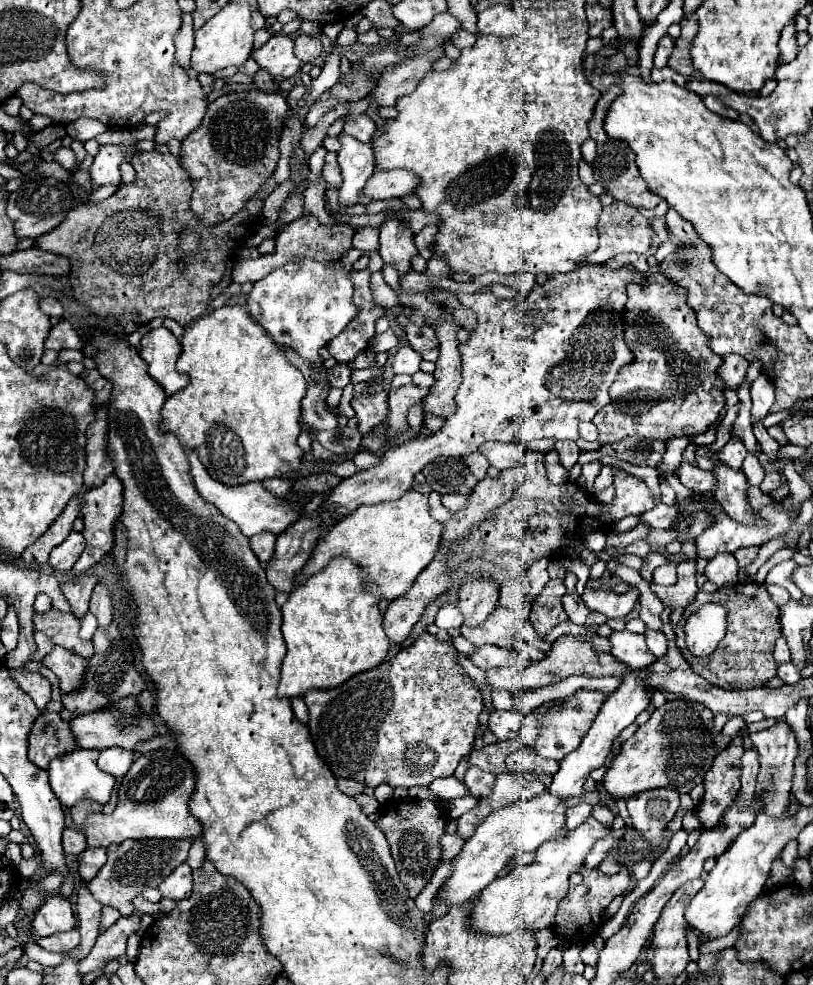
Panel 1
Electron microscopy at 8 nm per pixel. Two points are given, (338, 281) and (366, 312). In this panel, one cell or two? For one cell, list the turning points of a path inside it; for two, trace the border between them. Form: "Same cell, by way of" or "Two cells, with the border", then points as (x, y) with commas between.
Two cells, with the border (335, 337), (338, 337), (347, 328), (347, 325), (350, 324), (351, 319), (356, 317), (357, 306), (353, 301), (354, 287), (349, 277), (350, 273)

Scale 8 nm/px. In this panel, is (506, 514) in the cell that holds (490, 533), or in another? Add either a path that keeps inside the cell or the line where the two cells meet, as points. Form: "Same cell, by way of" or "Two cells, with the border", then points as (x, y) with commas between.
Same cell, by way of (494, 534), (501, 527)

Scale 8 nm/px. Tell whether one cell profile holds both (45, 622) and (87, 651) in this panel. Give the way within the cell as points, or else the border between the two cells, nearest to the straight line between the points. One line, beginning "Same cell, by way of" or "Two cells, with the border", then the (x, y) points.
Same cell, by way of (66, 630)

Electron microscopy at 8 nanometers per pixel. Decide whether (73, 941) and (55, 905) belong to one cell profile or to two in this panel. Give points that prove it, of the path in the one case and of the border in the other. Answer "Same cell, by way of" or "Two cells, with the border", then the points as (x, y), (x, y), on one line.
Two cells, with the border (35, 939), (49, 937), (49, 935), (70, 931), (71, 929), (76, 929), (78, 927)

